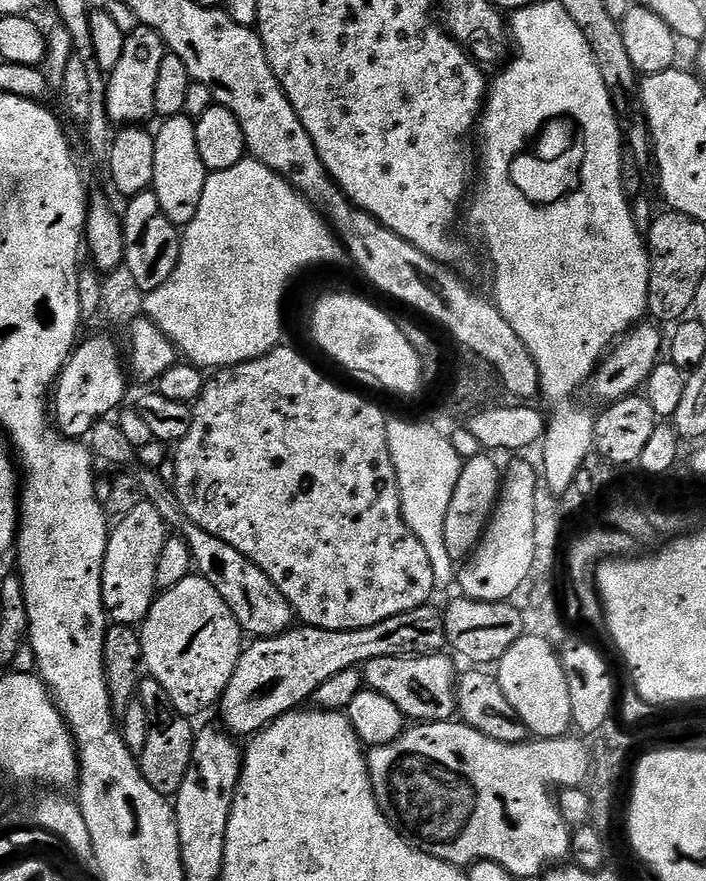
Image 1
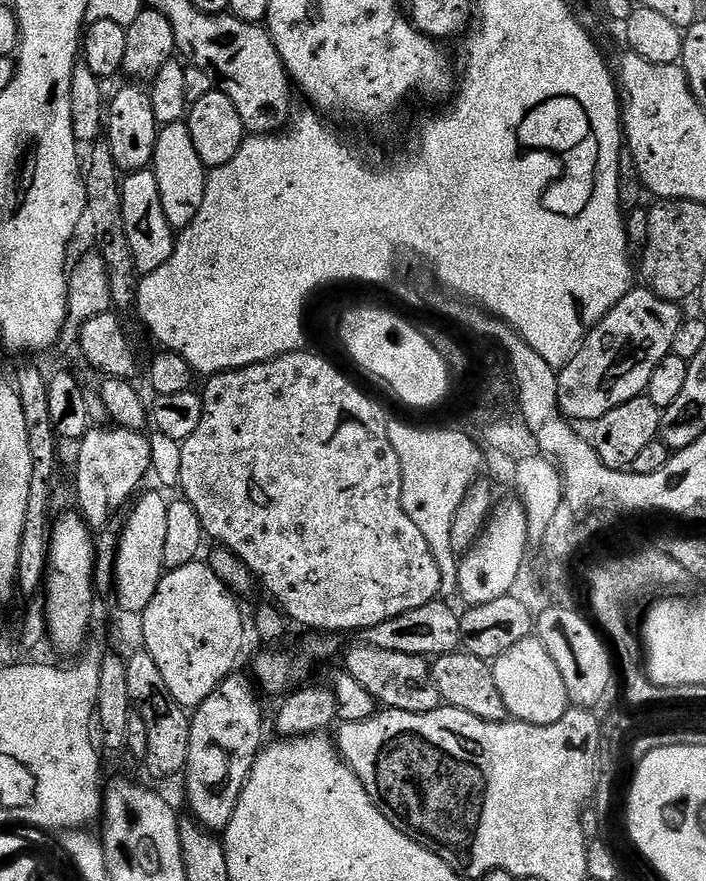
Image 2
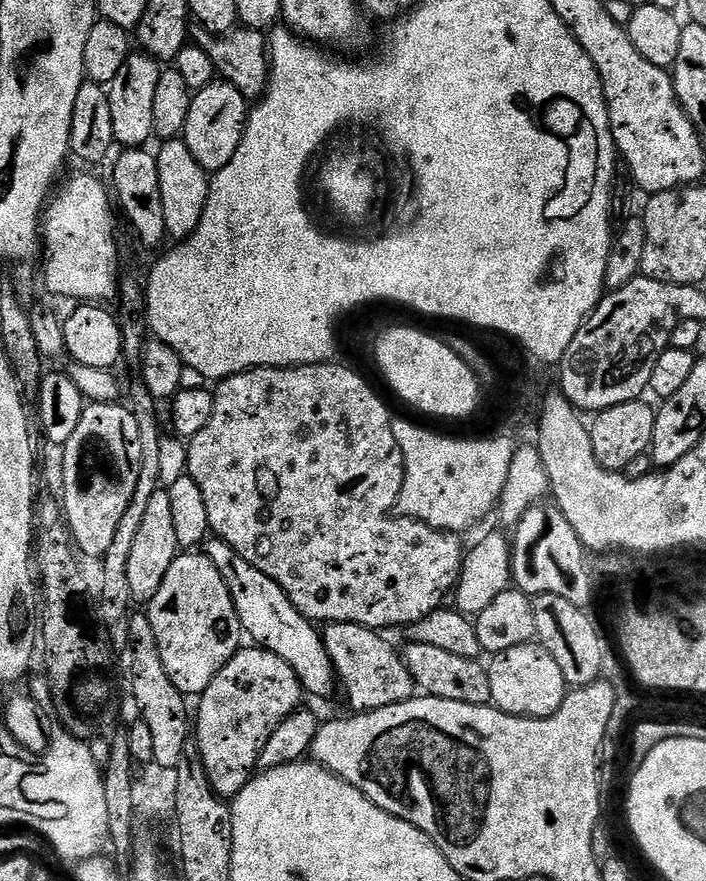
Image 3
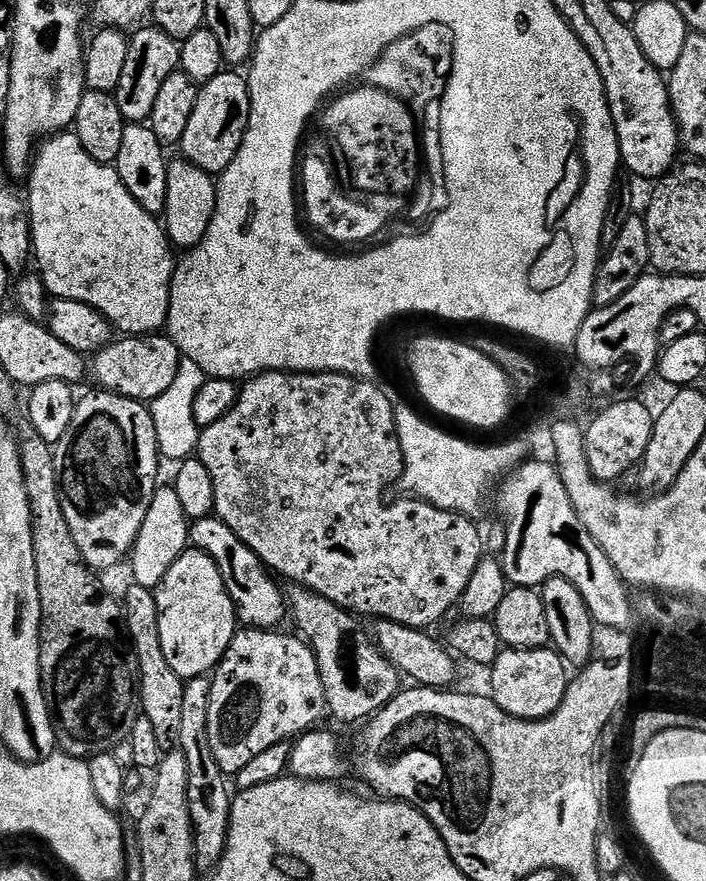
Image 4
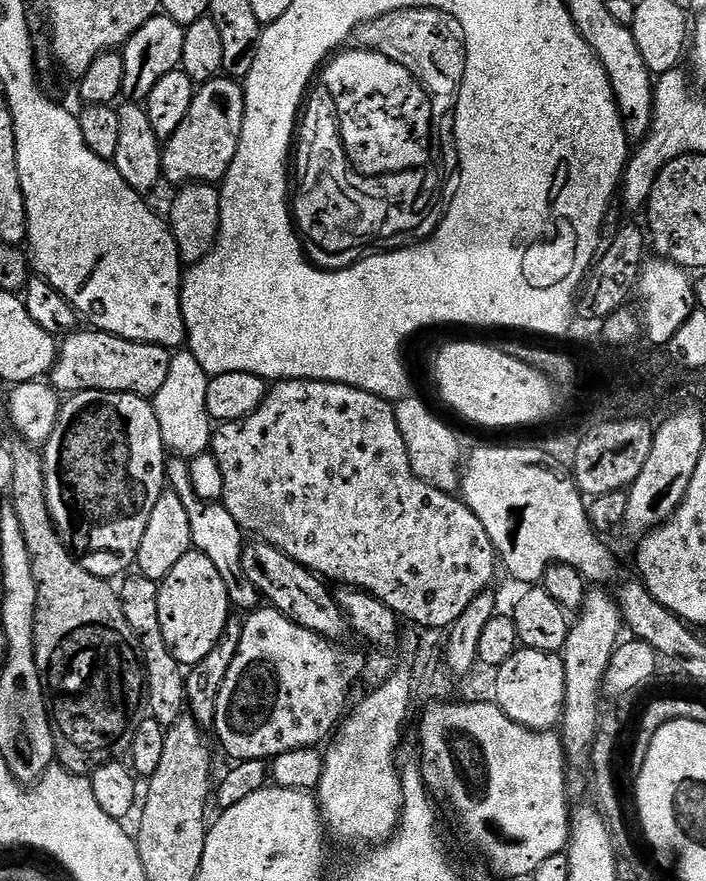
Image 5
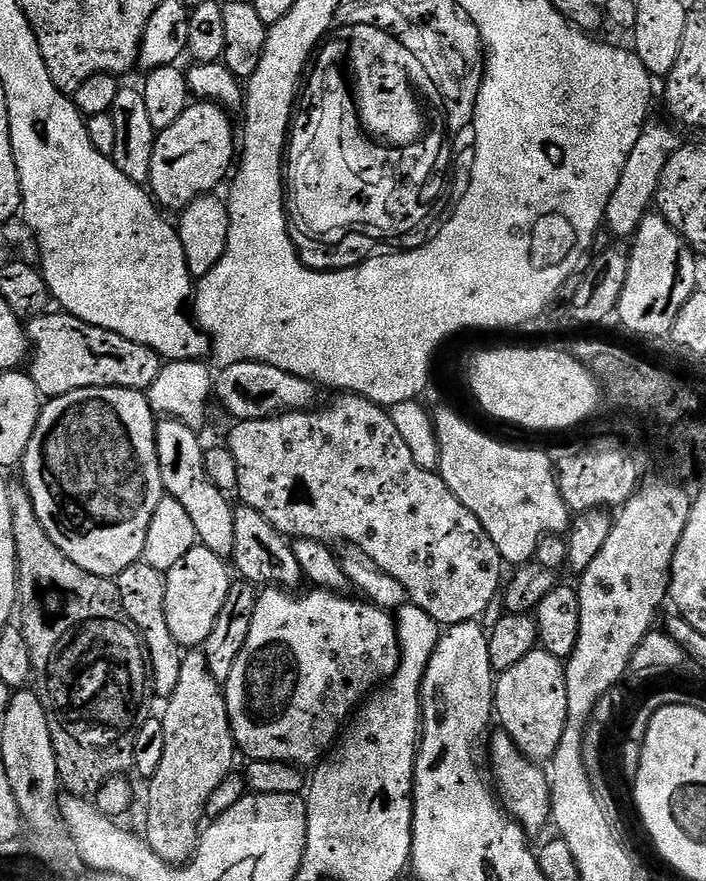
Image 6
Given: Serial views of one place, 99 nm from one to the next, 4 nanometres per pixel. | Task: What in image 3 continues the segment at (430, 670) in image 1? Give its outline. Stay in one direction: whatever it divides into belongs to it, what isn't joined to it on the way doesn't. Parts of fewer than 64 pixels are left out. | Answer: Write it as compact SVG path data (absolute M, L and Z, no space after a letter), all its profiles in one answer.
M330 624L323 629L326 654L330 654L332 668L336 672L339 691L344 692L353 713L378 710L382 706L412 699L417 691L410 670L406 670L403 655L395 652L381 633L361 624Z

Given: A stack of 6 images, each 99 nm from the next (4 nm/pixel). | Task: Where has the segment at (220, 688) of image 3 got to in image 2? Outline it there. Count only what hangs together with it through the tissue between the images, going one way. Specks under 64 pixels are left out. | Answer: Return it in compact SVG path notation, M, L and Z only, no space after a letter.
M240 675L227 676L190 716L190 754L182 781L188 791L188 808L193 812L189 813L201 828L213 834L223 833L234 818L238 798L266 740L261 693L247 675Z

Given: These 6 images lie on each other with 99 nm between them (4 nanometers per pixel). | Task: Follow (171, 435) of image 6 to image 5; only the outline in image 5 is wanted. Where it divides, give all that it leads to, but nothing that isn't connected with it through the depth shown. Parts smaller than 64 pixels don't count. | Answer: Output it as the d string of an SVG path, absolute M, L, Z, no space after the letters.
M172 458L166 464L166 484L171 491L182 498L182 506L186 506L186 514L190 514L190 534L192 535L192 547L197 552L206 554L218 574L222 574L222 582L226 582L228 599L231 607L252 610L257 607L258 593L254 582L246 578L246 570L242 570L242 554L246 543L246 534L234 522L230 510L226 510L223 503L215 500L203 500L194 494L194 485L190 483L190 466L187 459Z

